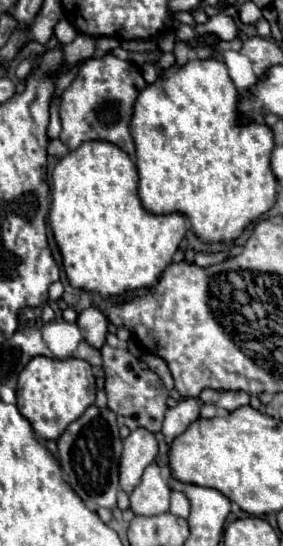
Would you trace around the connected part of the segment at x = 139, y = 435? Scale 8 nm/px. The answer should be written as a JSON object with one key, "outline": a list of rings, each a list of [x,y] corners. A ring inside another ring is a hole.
{"outline":[[[136,429],[132,431],[122,449],[120,459],[120,489],[128,495],[134,491],[134,487],[140,483],[142,471],[152,463],[152,459],[158,453],[158,443],[150,431]]]}

